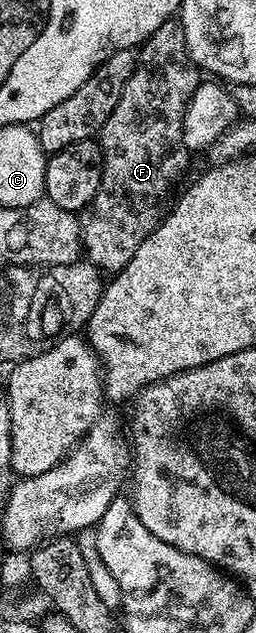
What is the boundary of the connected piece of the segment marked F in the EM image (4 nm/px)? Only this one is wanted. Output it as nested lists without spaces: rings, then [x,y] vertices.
[[[171,17],[141,44],[138,67],[132,73],[128,85],[124,85],[124,93],[120,93],[120,101],[116,109],[112,109],[112,117],[108,117],[100,132],[102,145],[100,189],[96,189],[96,197],[86,206],[85,211],[81,212],[80,220],[81,246],[84,248],[85,258],[103,272],[120,272],[124,265],[128,265],[128,261],[132,261],[144,237],[148,237],[160,222],[158,206],[161,205],[162,198],[173,189],[174,182],[185,173],[192,155],[182,140],[182,126],[186,106],[192,93],[196,93],[199,82],[200,69],[190,59],[182,24],[177,18]]]

